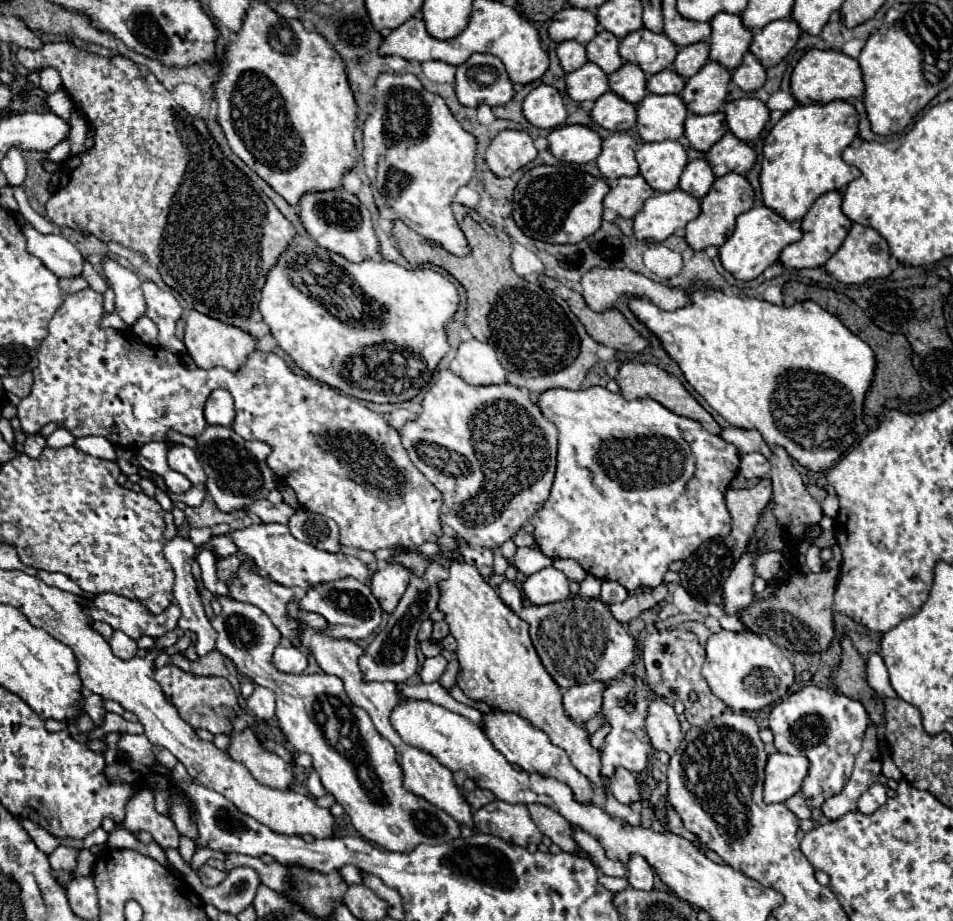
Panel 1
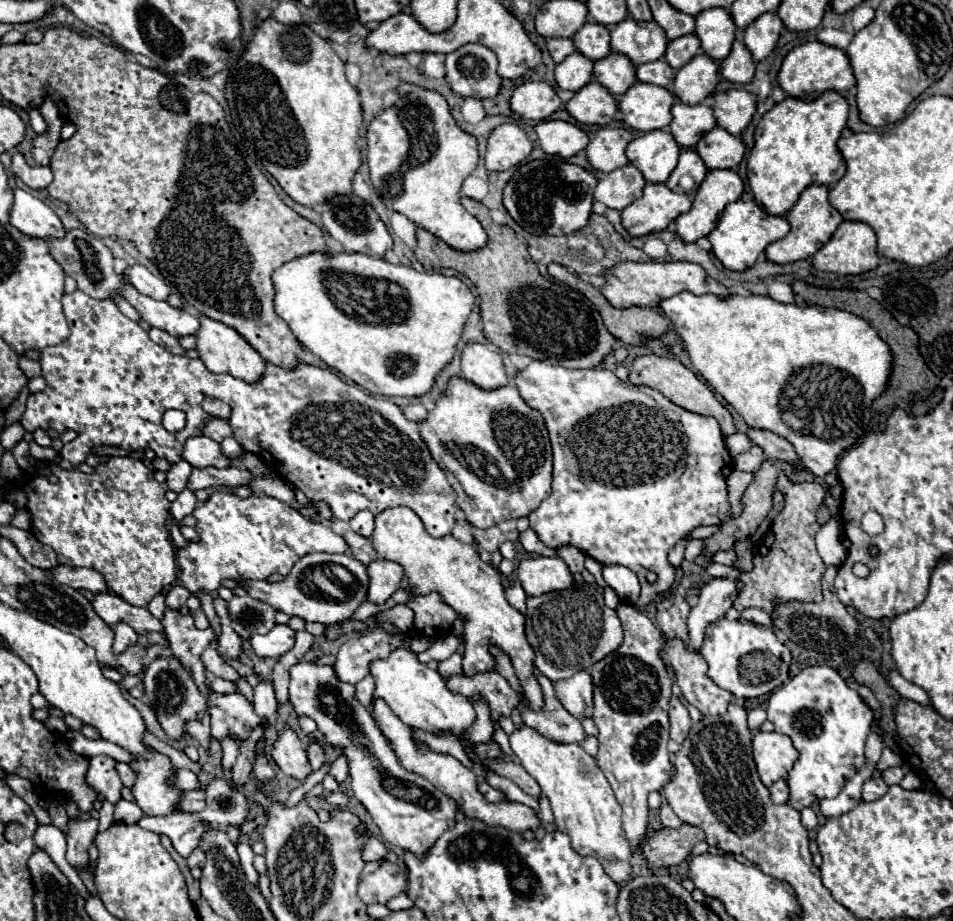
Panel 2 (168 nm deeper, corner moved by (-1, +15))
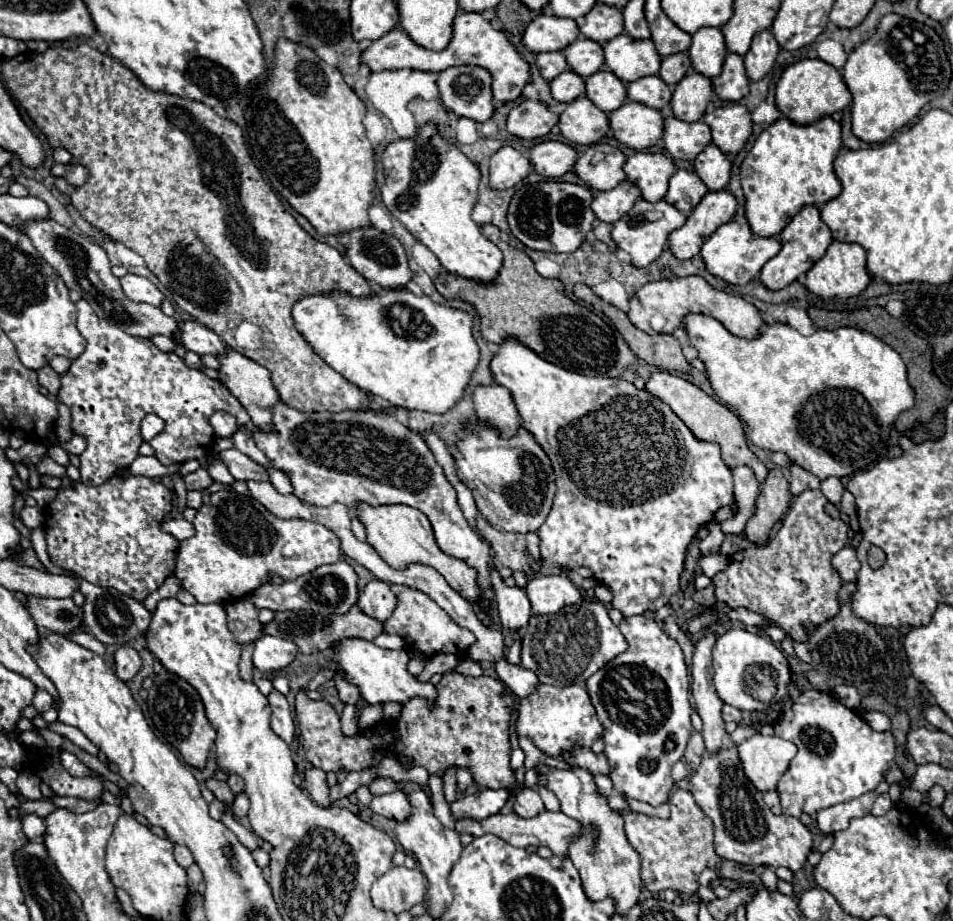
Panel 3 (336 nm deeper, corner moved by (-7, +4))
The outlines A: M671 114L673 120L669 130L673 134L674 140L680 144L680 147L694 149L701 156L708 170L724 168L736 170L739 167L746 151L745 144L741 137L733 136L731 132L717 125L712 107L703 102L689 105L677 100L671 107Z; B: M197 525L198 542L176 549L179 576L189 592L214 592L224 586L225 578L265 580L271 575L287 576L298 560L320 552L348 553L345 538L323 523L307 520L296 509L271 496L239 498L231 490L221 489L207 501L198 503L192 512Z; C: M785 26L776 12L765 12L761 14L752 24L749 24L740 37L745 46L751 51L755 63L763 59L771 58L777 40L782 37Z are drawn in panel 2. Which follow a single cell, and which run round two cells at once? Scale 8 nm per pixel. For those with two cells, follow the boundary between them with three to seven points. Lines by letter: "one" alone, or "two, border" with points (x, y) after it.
A: two, border (718, 125), (707, 131), (698, 140), (694, 148)
B: one
C: one

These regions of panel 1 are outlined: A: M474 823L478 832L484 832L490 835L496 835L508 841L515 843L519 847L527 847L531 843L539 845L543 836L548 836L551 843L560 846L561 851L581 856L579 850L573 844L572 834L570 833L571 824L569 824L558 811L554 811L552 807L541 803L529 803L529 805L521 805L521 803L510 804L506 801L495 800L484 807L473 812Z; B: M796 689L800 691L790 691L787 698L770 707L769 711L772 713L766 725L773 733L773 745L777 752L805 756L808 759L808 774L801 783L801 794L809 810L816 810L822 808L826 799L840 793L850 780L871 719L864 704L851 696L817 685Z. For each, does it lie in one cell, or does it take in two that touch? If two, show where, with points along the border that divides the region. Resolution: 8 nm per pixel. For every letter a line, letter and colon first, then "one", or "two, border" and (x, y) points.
A: two, border (527, 806), (526, 808), (531, 820), (543, 835)
B: one

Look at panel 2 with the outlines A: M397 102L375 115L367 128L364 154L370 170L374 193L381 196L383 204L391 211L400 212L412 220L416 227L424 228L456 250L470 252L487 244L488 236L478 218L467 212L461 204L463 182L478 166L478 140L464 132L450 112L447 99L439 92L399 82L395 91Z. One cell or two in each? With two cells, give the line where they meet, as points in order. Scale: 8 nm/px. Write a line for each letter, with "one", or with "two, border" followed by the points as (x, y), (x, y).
A: one

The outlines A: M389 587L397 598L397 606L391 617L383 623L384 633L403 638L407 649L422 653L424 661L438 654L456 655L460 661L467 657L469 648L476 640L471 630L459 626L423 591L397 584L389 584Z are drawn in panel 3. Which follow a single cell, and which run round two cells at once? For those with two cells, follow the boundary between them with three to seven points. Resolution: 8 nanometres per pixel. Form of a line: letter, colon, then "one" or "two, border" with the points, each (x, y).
A: one

